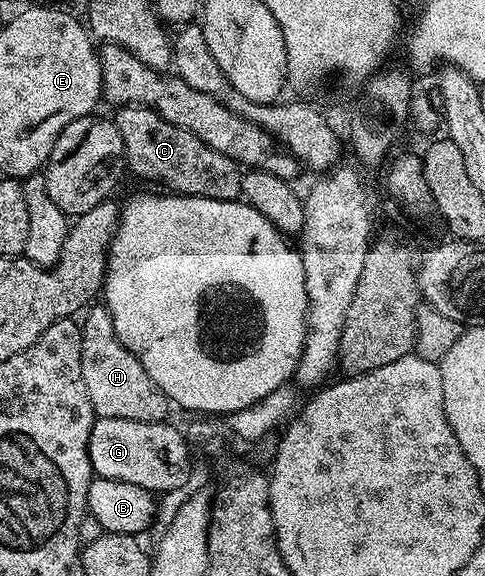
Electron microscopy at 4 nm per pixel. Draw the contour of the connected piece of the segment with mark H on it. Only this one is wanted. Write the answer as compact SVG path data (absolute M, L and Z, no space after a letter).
M92 305L82 319L82 381L86 381L86 393L90 393L90 405L99 418L122 417L122 421L146 421L163 423L169 418L170 401L150 381L150 373L142 369L142 361L126 349L116 336L114 321L108 308Z

